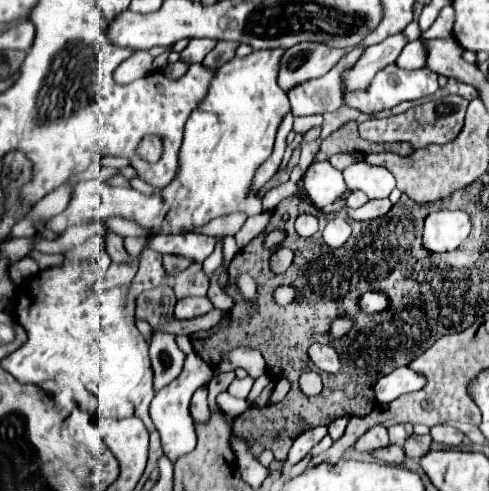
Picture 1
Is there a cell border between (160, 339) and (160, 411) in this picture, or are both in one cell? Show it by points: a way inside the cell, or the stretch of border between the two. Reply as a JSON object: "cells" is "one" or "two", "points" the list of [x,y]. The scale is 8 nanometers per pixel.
{"cells":"two","points":[[156,392],[160,391],[163,387],[166,387],[181,374],[184,367],[186,354]]}

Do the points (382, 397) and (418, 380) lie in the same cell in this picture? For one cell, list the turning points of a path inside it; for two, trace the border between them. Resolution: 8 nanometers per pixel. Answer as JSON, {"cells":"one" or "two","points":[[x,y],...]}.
{"cells":"one","points":[[400,388]]}

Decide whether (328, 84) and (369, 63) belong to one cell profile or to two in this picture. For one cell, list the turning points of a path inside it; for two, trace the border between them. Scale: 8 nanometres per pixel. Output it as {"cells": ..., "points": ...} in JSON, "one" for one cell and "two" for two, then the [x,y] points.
{"cells":"two","points":[[343,89],[340,80],[341,75],[354,66],[365,54],[368,46]]}

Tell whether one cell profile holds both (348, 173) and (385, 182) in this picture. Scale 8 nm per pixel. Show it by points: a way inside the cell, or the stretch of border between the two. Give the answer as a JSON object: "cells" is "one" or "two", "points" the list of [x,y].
{"cells":"one","points":[[367,173]]}

